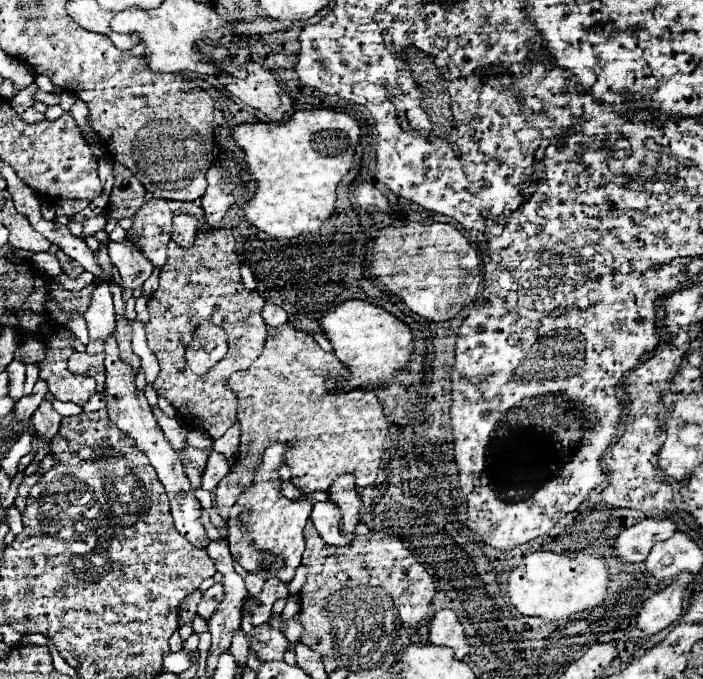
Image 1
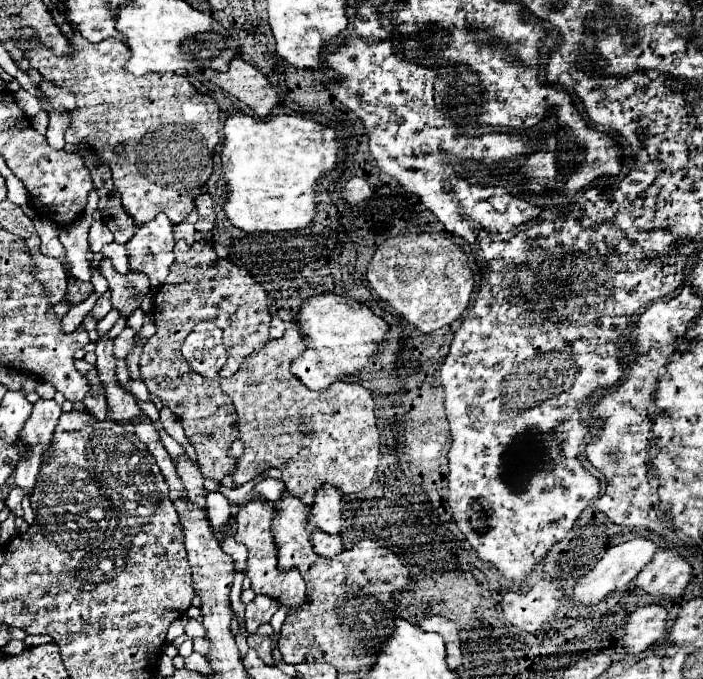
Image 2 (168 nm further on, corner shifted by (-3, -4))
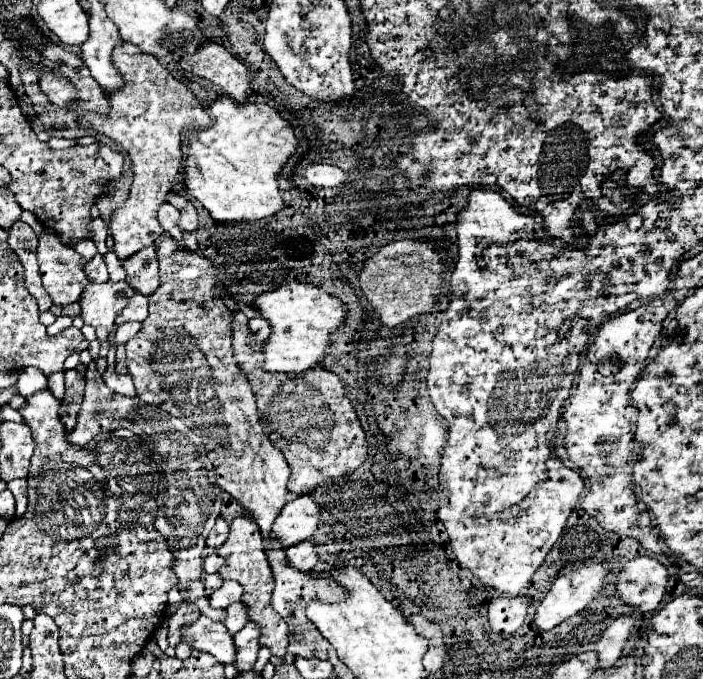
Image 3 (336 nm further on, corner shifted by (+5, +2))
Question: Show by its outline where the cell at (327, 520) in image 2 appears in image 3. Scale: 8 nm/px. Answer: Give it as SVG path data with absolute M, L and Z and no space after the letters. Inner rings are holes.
M299 495L289 501L273 523L271 537L283 549L309 539L319 525L319 507L309 495Z

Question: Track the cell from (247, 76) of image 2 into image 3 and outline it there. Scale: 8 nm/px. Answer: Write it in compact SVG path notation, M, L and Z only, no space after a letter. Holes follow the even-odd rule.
M203 43L193 55L181 57L181 61L183 69L221 85L221 89L237 103L247 101L251 91L247 69L225 47L217 43Z

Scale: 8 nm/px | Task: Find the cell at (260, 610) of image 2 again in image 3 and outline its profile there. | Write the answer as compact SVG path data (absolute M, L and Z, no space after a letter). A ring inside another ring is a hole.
M231 603L227 609L227 617L225 617L225 627L231 635L235 635L237 631L243 629L243 625L247 623L247 617L245 617L245 605L241 603Z

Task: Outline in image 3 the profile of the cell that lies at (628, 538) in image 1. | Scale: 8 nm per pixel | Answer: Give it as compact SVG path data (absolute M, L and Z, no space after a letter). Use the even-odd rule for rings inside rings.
M603 561L603 563L595 563L595 565L583 565L573 573L561 575L559 579L555 579L551 591L545 595L545 599L539 603L537 613L535 613L535 627L539 631L551 631L555 625L563 623L565 619L573 617L575 613L579 613L589 601L593 601L599 591L603 589L603 581L609 577L607 571L611 571L611 567L615 565L615 561Z

